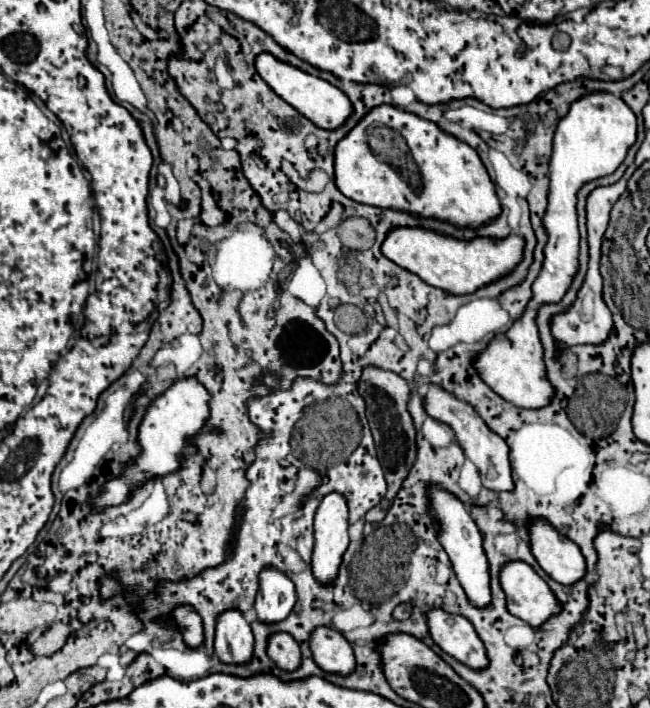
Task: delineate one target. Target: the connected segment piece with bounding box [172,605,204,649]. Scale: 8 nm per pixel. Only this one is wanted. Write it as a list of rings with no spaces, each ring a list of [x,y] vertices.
[[[178,607],[174,613],[174,621],[178,623],[178,627],[184,633],[184,641],[188,647],[196,649],[202,645],[202,619],[198,617],[198,613],[192,607]]]

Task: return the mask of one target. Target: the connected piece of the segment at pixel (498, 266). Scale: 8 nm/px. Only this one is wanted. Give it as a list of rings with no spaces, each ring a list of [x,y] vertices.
[[[396,227],[388,233],[382,243],[382,253],[398,263],[400,267],[416,273],[422,281],[438,287],[450,295],[474,293],[506,275],[510,275],[524,257],[526,241],[522,235],[510,235],[506,239],[486,239],[476,237],[472,241],[458,241],[428,229]]]

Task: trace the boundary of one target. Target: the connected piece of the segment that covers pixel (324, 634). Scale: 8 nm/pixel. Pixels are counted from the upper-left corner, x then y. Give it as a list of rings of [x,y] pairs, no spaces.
[[[318,627],[312,633],[310,649],[322,671],[336,675],[350,675],[354,671],[354,651],[344,635],[332,627]]]

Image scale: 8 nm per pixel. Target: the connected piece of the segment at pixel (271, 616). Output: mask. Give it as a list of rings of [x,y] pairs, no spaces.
[[[274,567],[260,573],[260,591],[256,595],[256,615],[260,623],[280,623],[290,615],[296,603],[294,583]]]

